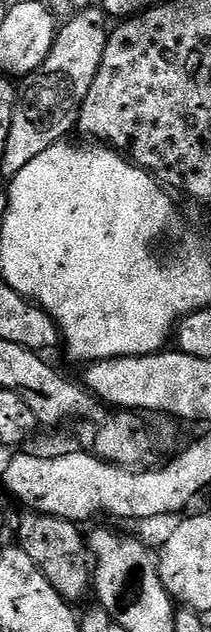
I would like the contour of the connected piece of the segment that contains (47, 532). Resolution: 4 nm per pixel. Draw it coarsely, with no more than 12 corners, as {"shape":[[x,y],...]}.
{"shape":[[26,511],[16,547],[64,600],[90,595],[86,533]]}

